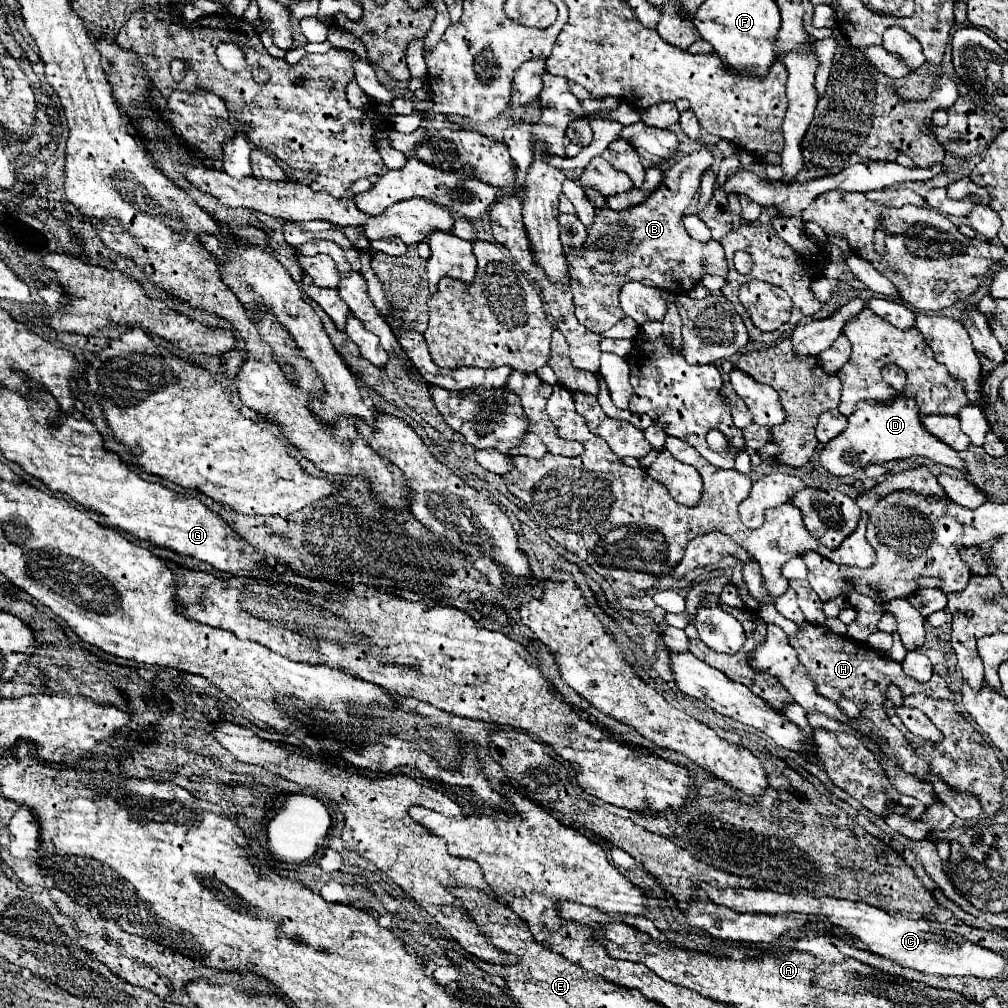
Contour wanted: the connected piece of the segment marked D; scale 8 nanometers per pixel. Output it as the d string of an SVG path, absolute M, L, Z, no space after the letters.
M896 396L896 400L882 404L872 400L862 400L854 406L854 412L848 416L846 430L830 440L824 450L820 452L822 466L834 476L850 476L858 468L866 468L870 464L884 464L894 460L908 460L912 456L922 456L938 464L962 468L964 462L960 460L958 452L952 450L948 444L926 432L920 412L914 398Z

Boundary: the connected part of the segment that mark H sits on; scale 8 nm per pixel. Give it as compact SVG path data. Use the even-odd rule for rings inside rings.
M810 622L800 624L800 632L796 636L790 636L788 642L798 652L800 664L806 666L812 680L816 682L818 692L824 698L836 702L842 712L848 712L848 716L860 716L860 720L868 720L868 722L876 724L876 728L880 728L880 736L884 736L884 740L888 740L888 752L892 752L892 756L896 756L900 760L900 764L904 764L904 768L908 768L908 772L920 772L920 776L928 776L928 766L918 756L912 756L912 750L908 748L908 744L904 744L902 732L896 726L892 726L882 704L886 700L884 690L892 684L898 686L906 696L916 694L916 692L928 692L928 696L932 696L932 698L950 698L950 690L942 676L934 674L932 680L926 684L914 682L912 678L908 678L904 674L904 670L898 662L894 662L890 658L880 658L874 652L866 652L864 646L848 640L846 636L832 634L830 628L810 624Z

